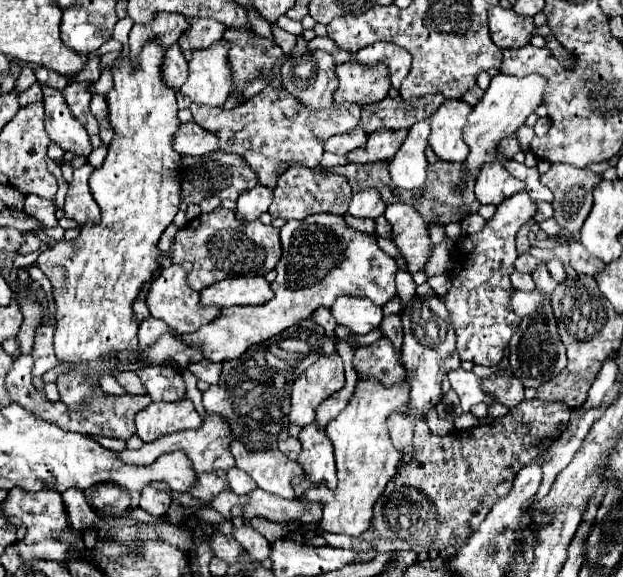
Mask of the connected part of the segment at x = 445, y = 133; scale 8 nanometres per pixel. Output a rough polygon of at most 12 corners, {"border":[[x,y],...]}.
{"border":[[445,99],[429,117],[439,159],[465,161],[461,133],[471,107]]}

